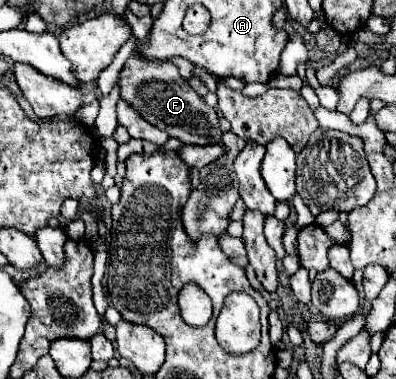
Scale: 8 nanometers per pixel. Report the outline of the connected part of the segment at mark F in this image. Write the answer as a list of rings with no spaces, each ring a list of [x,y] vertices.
[[[130,55],[124,71],[120,73],[118,85],[120,97],[126,99],[148,123],[160,127],[170,137],[192,145],[220,143],[222,131],[218,127],[216,111],[188,87],[186,79],[180,77],[174,63],[162,63],[158,59],[154,59],[154,63],[146,63],[146,59],[138,59],[138,55]]]

